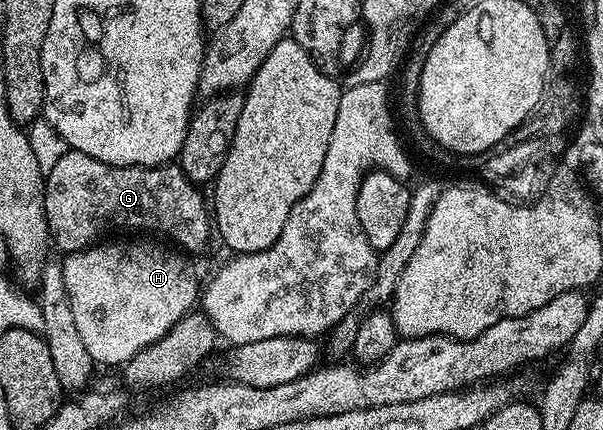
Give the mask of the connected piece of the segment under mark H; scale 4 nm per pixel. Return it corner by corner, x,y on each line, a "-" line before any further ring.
100,241
83,251
70,252
62,260
62,266
65,292
73,309
74,324
77,325
82,344
89,351
89,357
95,365
108,363
118,368
130,361
138,351
169,333
175,322
196,306
201,295
201,282
187,260
190,258
170,246
162,247
159,243
107,242

